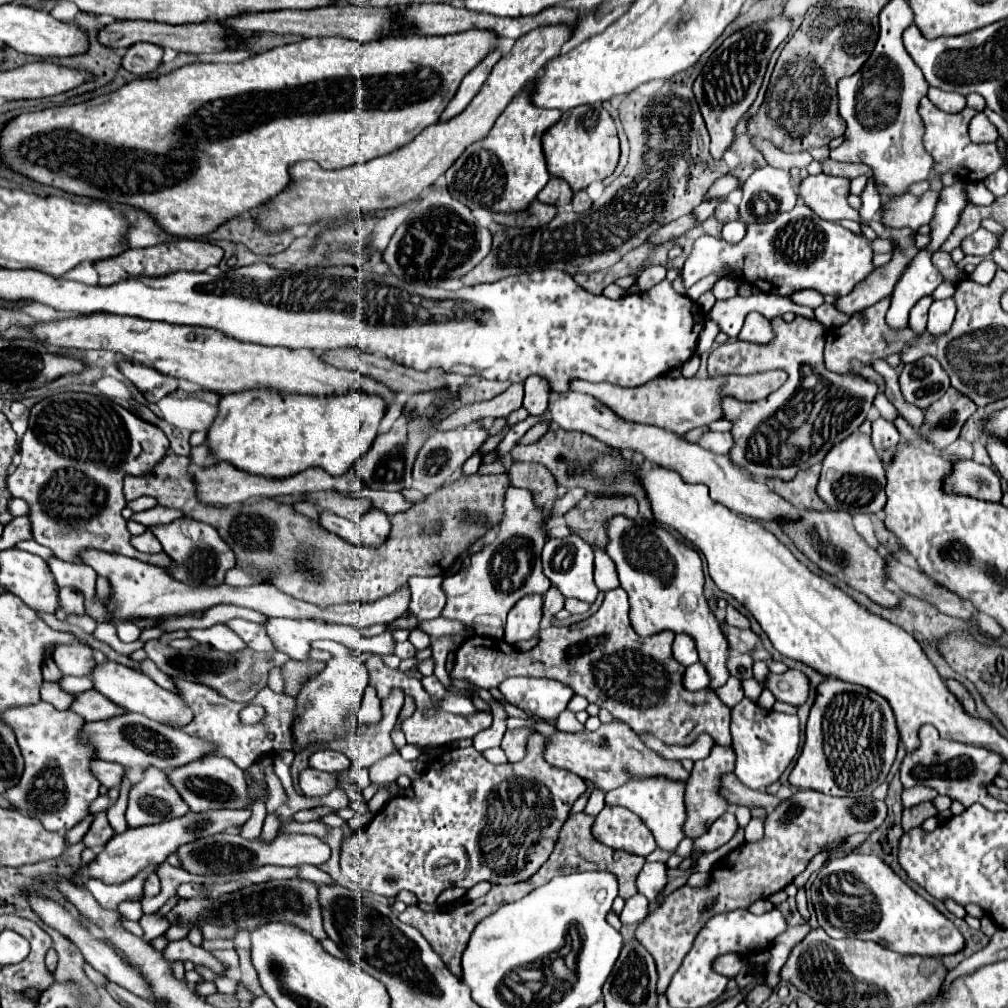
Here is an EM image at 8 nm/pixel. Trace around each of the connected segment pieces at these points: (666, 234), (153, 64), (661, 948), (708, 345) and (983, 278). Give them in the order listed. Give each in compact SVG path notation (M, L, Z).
M681 216L681 218L673 220L673 222L669 222L667 226L661 226L659 230L651 232L649 238L647 238L647 242L653 244L653 246L659 246L659 244L663 244L663 242L667 242L667 240L679 238L681 234L685 234L685 232L691 230L693 226L695 226L693 216Z
M137 42L135 46L127 48L123 54L123 68L137 74L137 76L145 76L147 72L155 70L161 62L163 56L163 48L155 46L155 44L147 44L147 42Z
M797 790L779 806L767 812L765 834L757 842L743 842L711 870L711 878L703 888L689 884L673 890L663 906L645 918L635 936L649 950L657 964L657 994L665 994L673 974L681 966L685 954L691 950L695 936L715 914L749 908L757 900L789 886L805 868L811 858L835 840L845 840L857 832L873 834L887 818L887 806L873 796L861 798L835 798L815 790Z
M709 322L709 328L705 328L705 330L701 332L701 336L699 336L699 344L697 344L699 354L709 352L709 350L713 348L713 340L715 340L715 336L717 336L717 334L719 334L717 324L715 324L715 322Z
M985 258L985 260L973 270L973 274L969 274L969 278L975 280L977 284L989 284L989 282L993 280L993 276L995 276L995 270L997 270L995 262L991 262L991 258Z

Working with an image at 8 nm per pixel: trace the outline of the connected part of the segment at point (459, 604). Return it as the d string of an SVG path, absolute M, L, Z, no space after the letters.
M509 486L503 498L503 518L497 524L497 536L483 550L471 556L469 566L443 578L445 606L441 616L471 626L478 636L503 638L504 625L511 607L527 594L545 594L551 586L543 574L541 550L547 540L547 518L553 506L537 506L531 492Z

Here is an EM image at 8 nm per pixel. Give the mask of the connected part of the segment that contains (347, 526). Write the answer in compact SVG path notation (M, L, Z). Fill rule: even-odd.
M321 510L319 512L319 524L323 528L327 528L329 532L341 536L341 538L347 538L349 542L355 542L355 544L361 544L361 536L359 536L359 530L357 530L357 524L347 520L347 518L341 518L337 514L331 514L327 510Z

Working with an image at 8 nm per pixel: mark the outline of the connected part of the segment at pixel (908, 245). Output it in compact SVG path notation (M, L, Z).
M891 230L893 240L897 240L899 250L893 252L893 258L883 268L875 270L867 280L863 280L849 296L841 296L835 300L833 306L839 306L839 310L853 316L855 312L861 312L873 304L877 304L881 298L887 298L899 280L899 274L905 270L909 260L919 252L919 248L913 246L913 230Z

